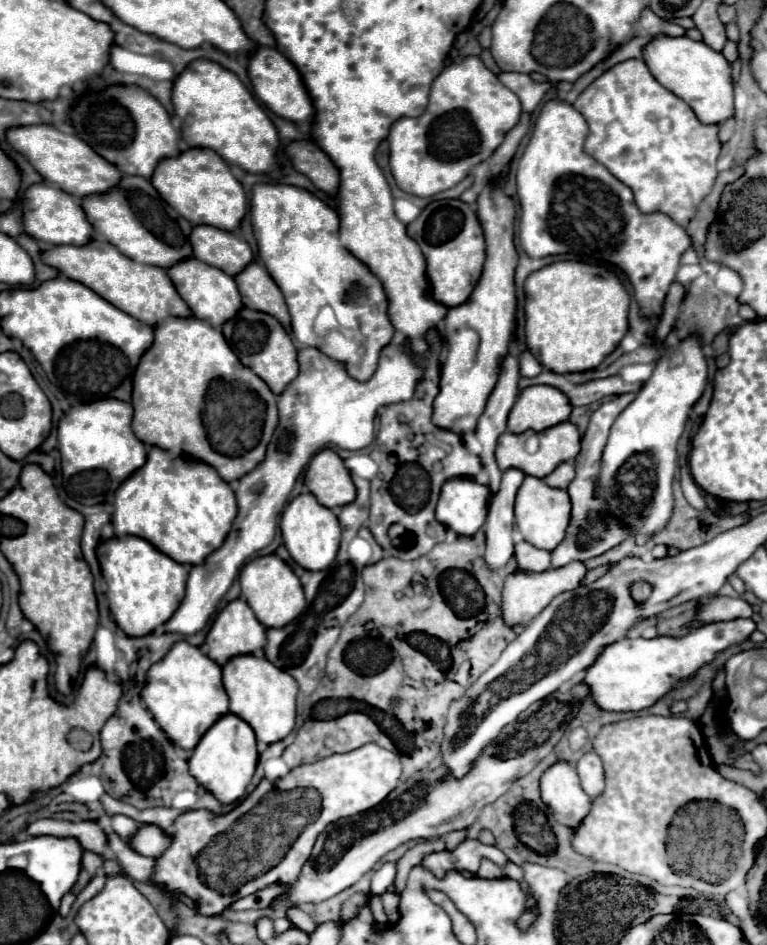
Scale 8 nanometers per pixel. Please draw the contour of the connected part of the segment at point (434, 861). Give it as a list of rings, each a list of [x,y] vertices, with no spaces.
[[[443,849],[437,853],[427,853],[421,861],[421,865],[431,871],[437,879],[445,877],[447,871],[455,869],[455,849]]]

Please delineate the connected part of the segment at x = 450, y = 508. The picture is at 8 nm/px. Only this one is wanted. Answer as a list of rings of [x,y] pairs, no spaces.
[[[447,479],[437,503],[437,521],[459,535],[475,535],[487,517],[489,497],[489,487],[473,479]]]

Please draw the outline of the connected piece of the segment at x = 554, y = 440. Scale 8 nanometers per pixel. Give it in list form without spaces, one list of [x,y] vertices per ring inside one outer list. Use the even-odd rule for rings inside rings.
[[[569,421],[559,423],[555,427],[549,427],[540,432],[527,430],[521,435],[515,433],[505,433],[501,435],[501,439],[497,441],[497,449],[495,449],[495,459],[501,471],[507,469],[519,469],[525,475],[533,475],[533,477],[547,477],[549,473],[553,473],[557,469],[557,465],[571,461],[577,457],[581,449],[581,437],[577,433],[577,427]]]

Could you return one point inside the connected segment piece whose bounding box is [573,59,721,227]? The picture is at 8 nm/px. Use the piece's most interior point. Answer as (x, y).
(647, 137)

